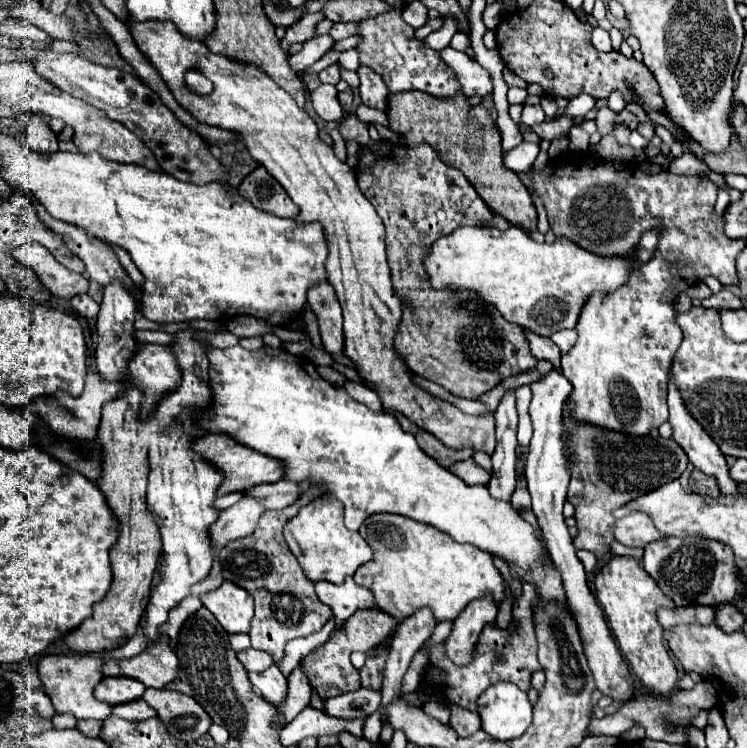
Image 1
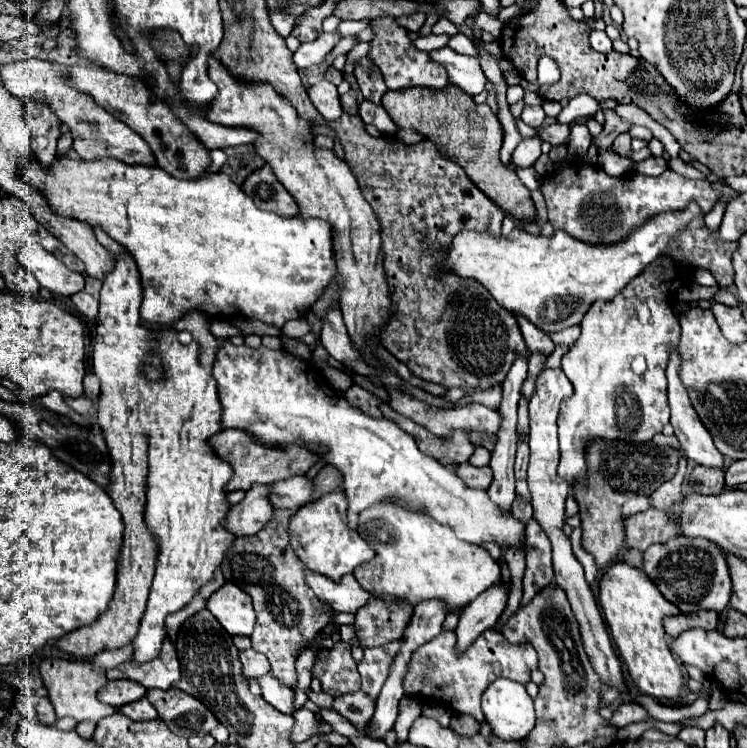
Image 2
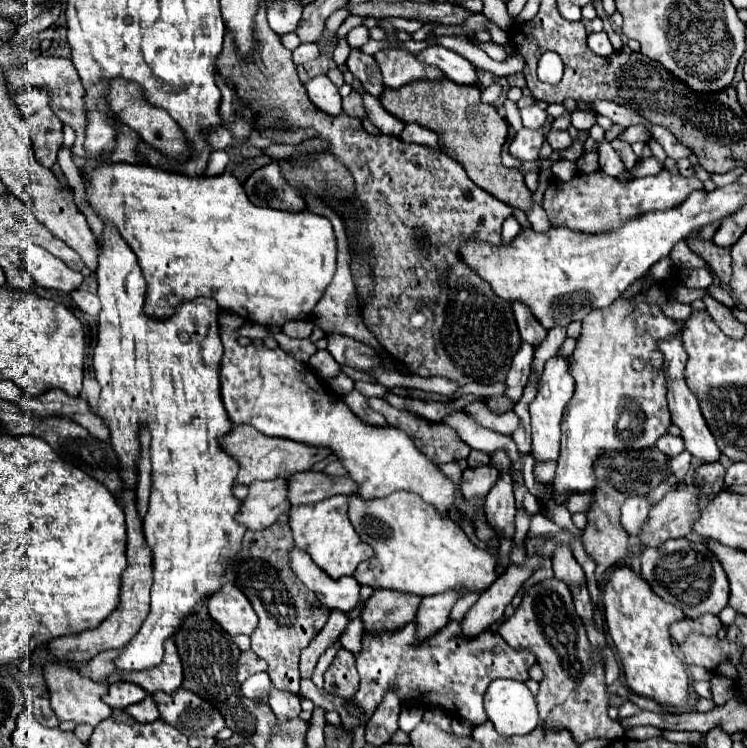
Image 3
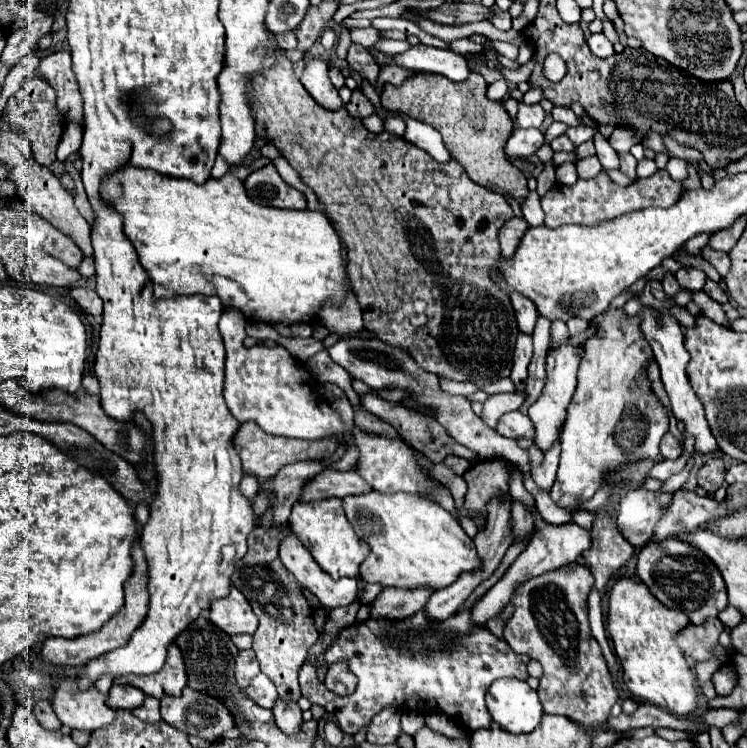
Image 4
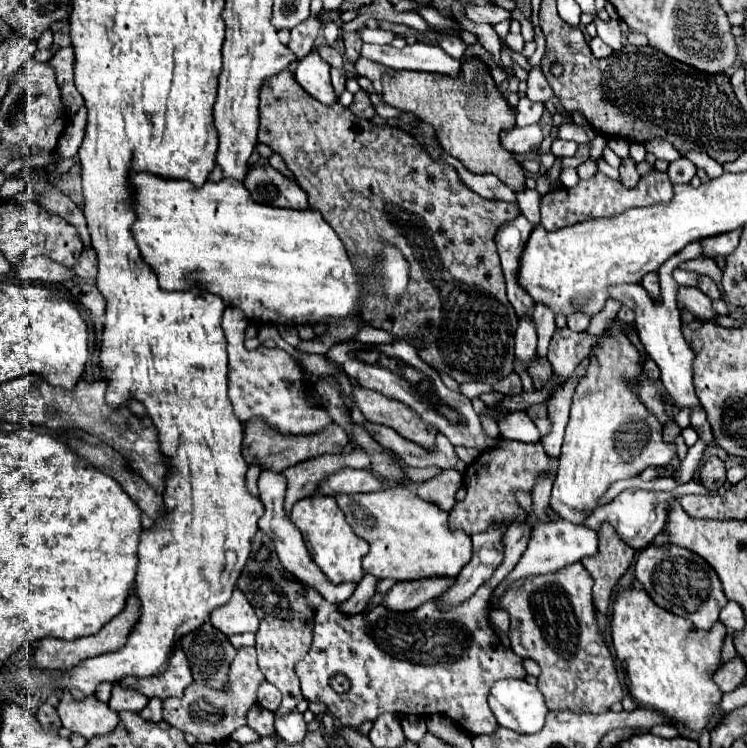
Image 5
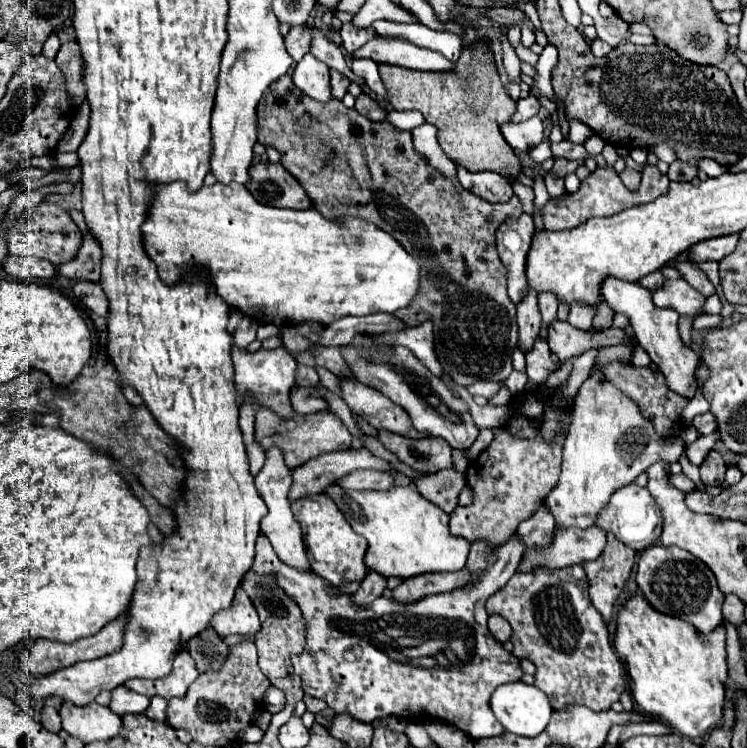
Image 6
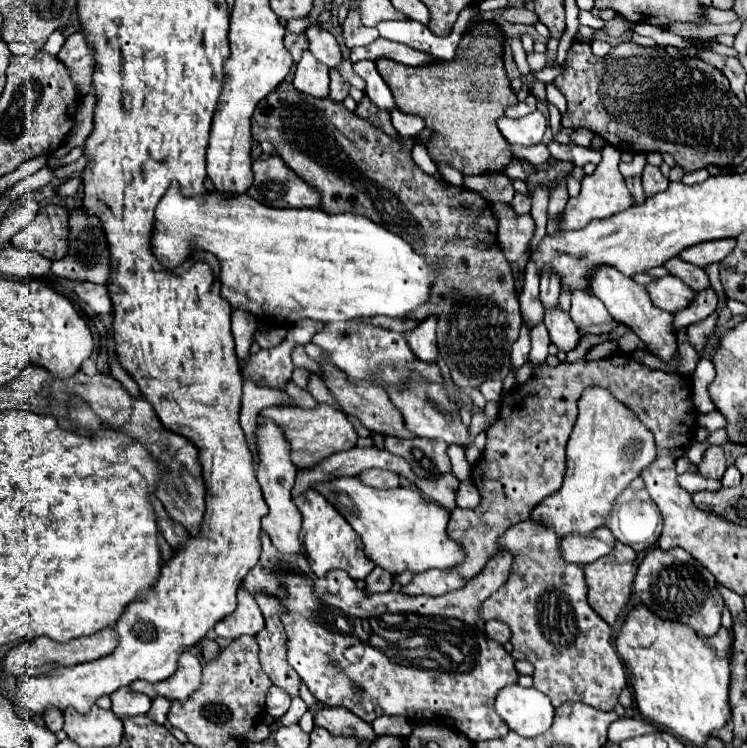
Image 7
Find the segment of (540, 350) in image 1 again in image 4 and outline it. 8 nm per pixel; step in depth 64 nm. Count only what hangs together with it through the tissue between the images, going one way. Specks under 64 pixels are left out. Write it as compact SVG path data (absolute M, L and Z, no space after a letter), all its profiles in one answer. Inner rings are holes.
M510 292L510 300L512 300L512 306L516 310L520 330L526 332L526 334L532 334L534 324L536 324L536 306L534 306L534 302L530 302L530 298L524 298L518 292Z

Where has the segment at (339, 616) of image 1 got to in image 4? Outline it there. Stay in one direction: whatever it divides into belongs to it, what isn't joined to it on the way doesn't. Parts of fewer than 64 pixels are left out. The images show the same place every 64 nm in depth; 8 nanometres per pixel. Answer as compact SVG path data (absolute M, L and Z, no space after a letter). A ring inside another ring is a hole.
M284 530L280 540L280 560L296 576L296 580L308 588L326 608L346 606L356 598L358 580L342 578L332 580L312 558L312 554L302 546L292 530Z

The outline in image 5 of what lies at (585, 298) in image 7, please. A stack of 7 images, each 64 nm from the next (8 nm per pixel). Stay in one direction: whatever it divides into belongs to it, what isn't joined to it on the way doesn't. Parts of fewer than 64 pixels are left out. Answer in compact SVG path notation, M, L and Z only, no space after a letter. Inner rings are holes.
M572 312L572 314L568 316L568 328L570 328L570 330L582 332L582 330L588 328L588 324L590 324L590 316L586 316L586 314L582 314L582 312Z

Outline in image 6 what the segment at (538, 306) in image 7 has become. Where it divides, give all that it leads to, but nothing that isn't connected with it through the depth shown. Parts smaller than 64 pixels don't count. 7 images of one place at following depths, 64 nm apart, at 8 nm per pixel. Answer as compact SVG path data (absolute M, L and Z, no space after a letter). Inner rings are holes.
M528 288L528 294L518 304L518 326L520 326L518 346L524 352L528 352L532 350L532 344L542 326L542 316L538 310L538 294L534 294L534 288Z

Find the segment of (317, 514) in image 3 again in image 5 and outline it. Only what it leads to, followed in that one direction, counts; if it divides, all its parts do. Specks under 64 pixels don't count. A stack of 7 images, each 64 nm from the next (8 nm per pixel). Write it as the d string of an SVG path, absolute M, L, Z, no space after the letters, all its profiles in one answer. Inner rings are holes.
M318 494L318 496L302 498L294 504L290 518L302 532L304 540L308 540L306 546L310 548L310 556L312 556L314 564L326 574L326 578L330 578L330 582L342 584L342 582L360 582L362 580L362 576L364 576L362 558L368 552L368 542L362 540L360 536L356 536L354 530L348 526L334 496Z

